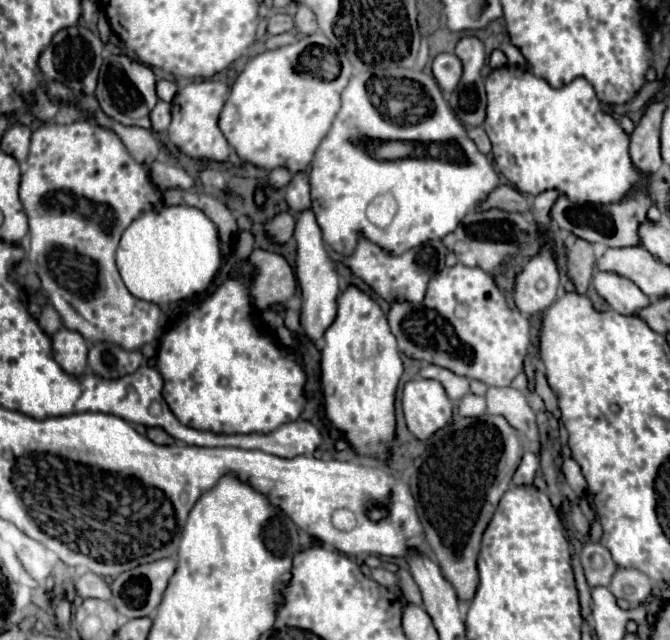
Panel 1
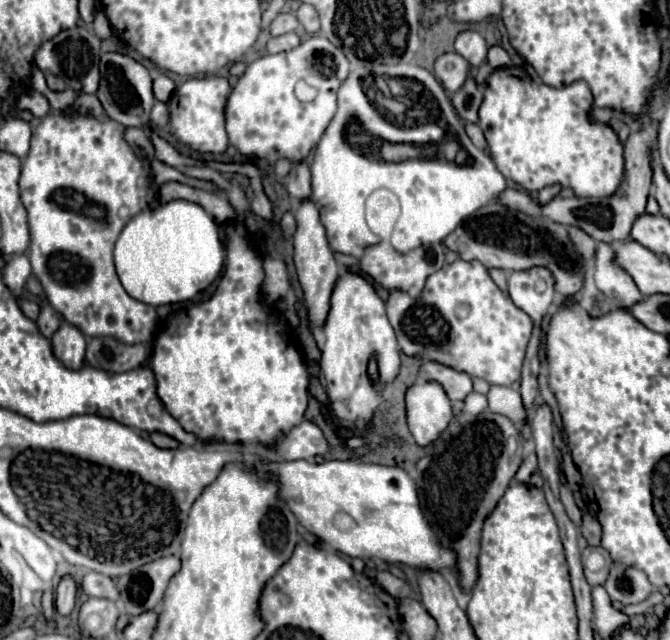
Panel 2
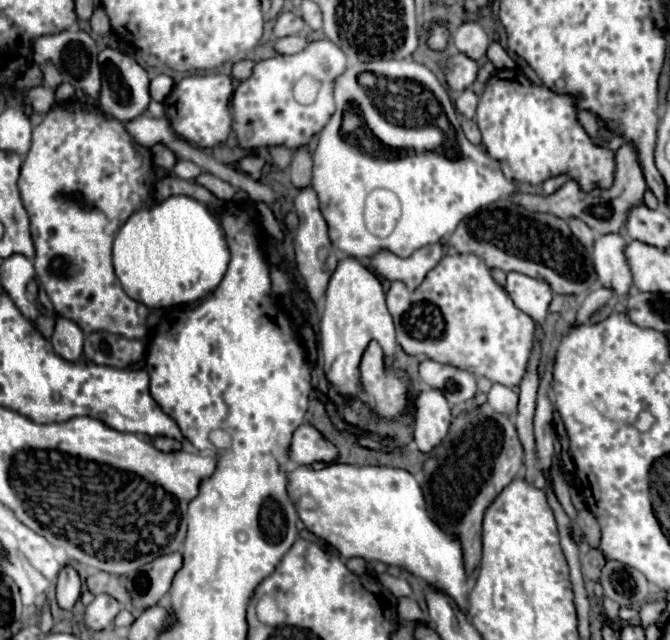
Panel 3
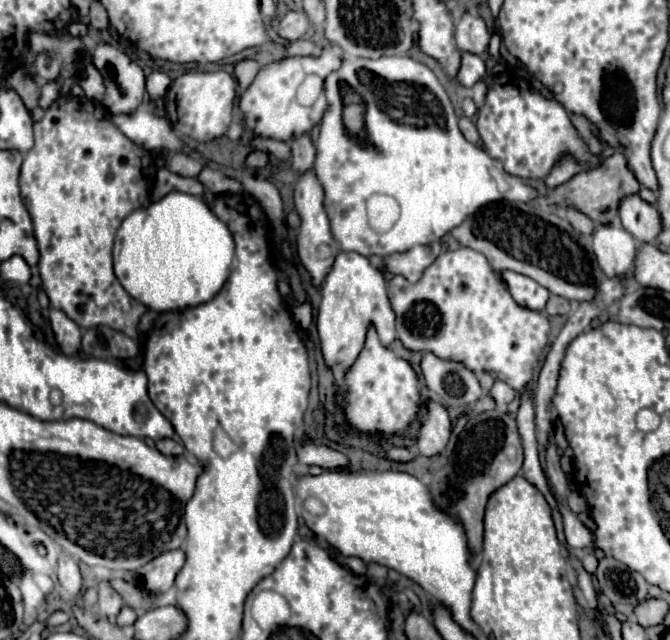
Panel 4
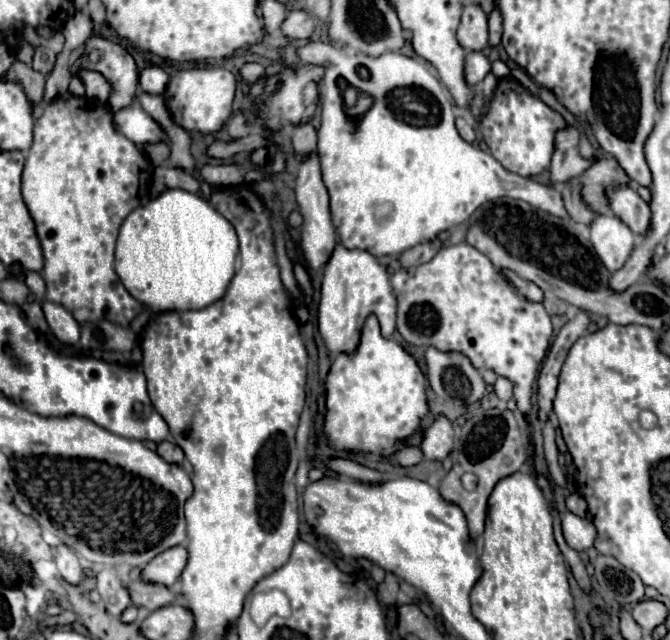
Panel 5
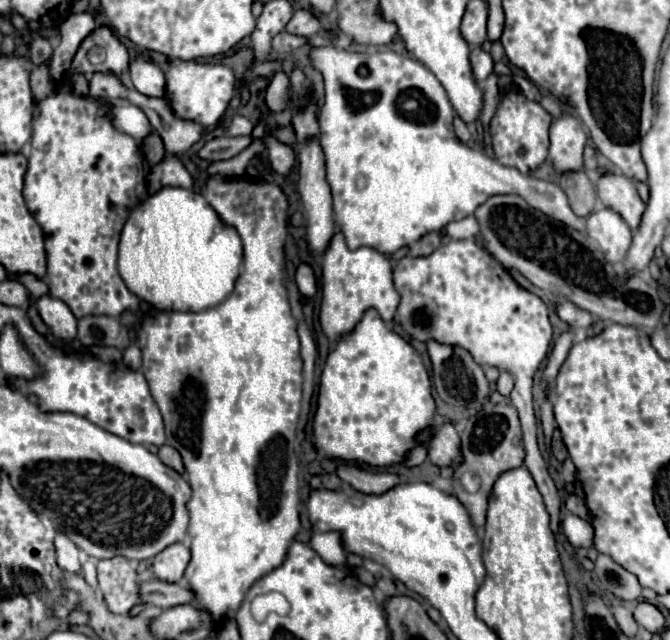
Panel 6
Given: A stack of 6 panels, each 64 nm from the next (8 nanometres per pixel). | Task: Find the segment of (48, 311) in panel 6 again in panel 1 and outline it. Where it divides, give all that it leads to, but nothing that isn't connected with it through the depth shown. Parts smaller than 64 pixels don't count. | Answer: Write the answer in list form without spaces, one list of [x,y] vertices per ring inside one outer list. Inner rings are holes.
[[[60,328],[52,336],[52,352],[54,360],[72,376],[80,376],[86,372],[86,354],[88,354],[88,344],[86,340],[78,334],[72,332],[70,328]]]

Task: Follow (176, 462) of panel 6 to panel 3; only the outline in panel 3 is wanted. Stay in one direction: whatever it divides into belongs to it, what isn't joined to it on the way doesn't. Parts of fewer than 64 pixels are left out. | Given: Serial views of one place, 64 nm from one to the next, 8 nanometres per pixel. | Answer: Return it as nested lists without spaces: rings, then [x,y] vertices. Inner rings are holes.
[[[164,436],[154,438],[154,446],[156,446],[158,450],[162,450],[162,452],[178,452],[178,450],[182,450],[182,444],[180,444],[178,440],[174,440],[174,438],[164,438]]]

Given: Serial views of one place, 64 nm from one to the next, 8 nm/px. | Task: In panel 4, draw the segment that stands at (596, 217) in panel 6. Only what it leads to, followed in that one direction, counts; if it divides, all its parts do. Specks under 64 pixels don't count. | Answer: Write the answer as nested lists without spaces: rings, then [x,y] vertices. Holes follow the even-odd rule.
[[[620,222],[596,224],[592,246],[606,276],[624,276],[630,272],[636,256],[636,240],[624,232]]]

